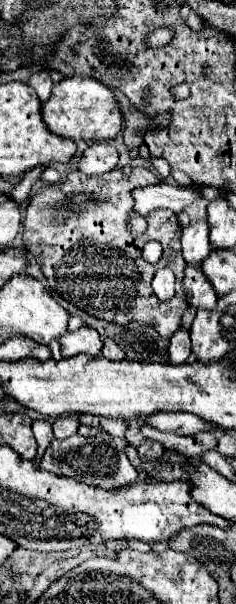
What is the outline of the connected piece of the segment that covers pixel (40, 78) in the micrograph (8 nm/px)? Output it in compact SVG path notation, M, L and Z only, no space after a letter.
M36 72L36 74L32 74L30 80L28 80L28 86L34 88L34 92L38 94L38 98L40 98L42 102L46 102L46 100L50 98L52 84L54 84L54 82L52 82L52 78L48 76L48 72Z

